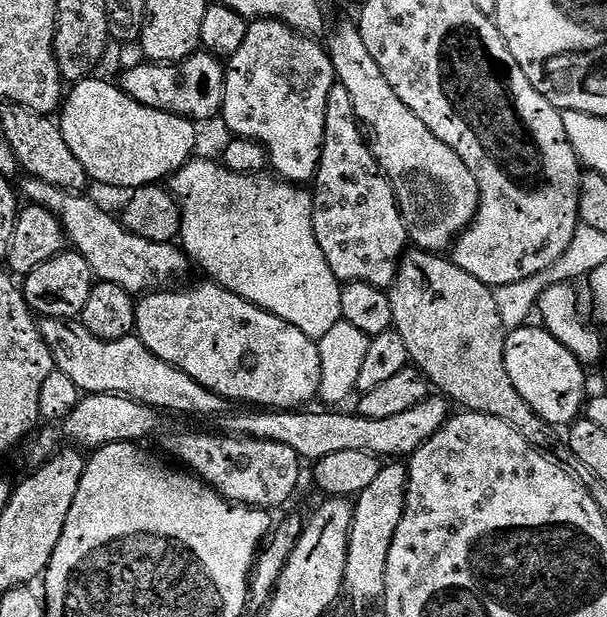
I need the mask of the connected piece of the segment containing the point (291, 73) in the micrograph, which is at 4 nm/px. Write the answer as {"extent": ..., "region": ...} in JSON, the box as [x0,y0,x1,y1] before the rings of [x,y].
{"extent":[221,18,337,184],"region":[[[261,18],[248,25],[245,41],[237,52],[233,52],[225,70],[221,122],[232,130],[230,133],[234,137],[261,143],[267,150],[270,169],[282,181],[292,184],[315,181],[324,140],[325,104],[329,104],[329,92],[337,85],[331,57],[322,45],[315,42],[318,41],[314,37],[304,36],[275,18]]]}

